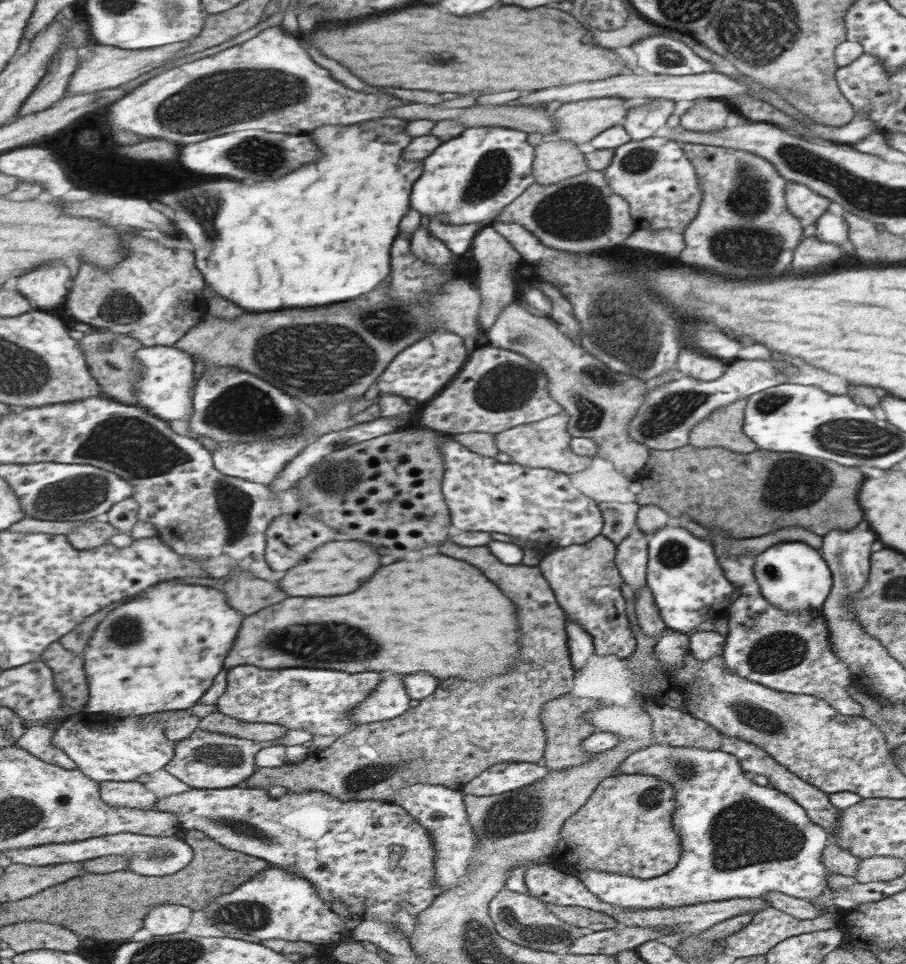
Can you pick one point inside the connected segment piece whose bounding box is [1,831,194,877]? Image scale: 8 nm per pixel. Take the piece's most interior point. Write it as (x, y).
(158, 856)

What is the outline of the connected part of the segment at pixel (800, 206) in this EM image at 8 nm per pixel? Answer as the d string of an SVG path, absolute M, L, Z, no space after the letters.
M787 181L786 209L798 220L814 224L827 211L829 200L811 192L804 184Z

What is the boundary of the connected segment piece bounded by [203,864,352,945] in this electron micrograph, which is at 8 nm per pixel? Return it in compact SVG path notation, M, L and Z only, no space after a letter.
M273 864L250 881L244 882L233 893L210 900L203 912L207 912L207 916L223 932L251 932L258 939L257 942L259 938L281 938L321 945L330 944L352 933L344 917L331 910L330 903L323 900L309 879Z

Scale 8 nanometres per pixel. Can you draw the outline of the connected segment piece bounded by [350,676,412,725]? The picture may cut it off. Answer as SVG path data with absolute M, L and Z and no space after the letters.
M403 677L383 678L382 685L375 689L374 693L371 693L358 708L350 710L350 720L359 725L393 720L411 708L411 699L403 684Z

